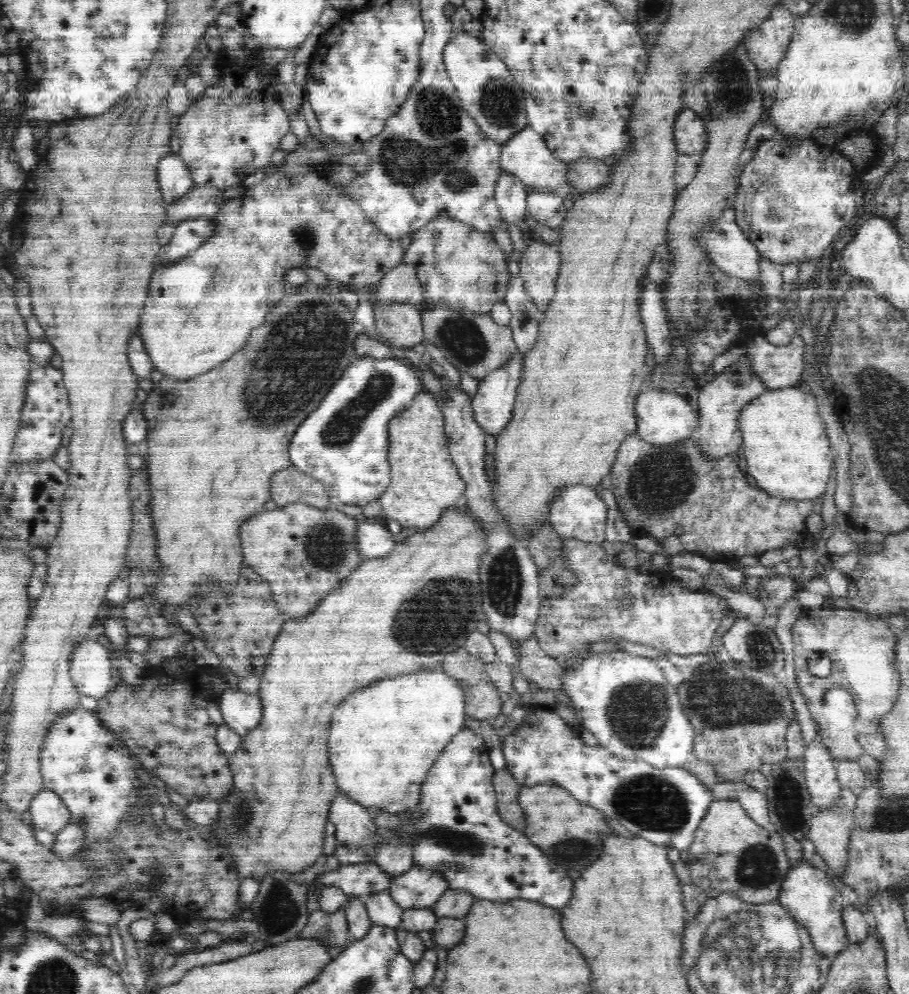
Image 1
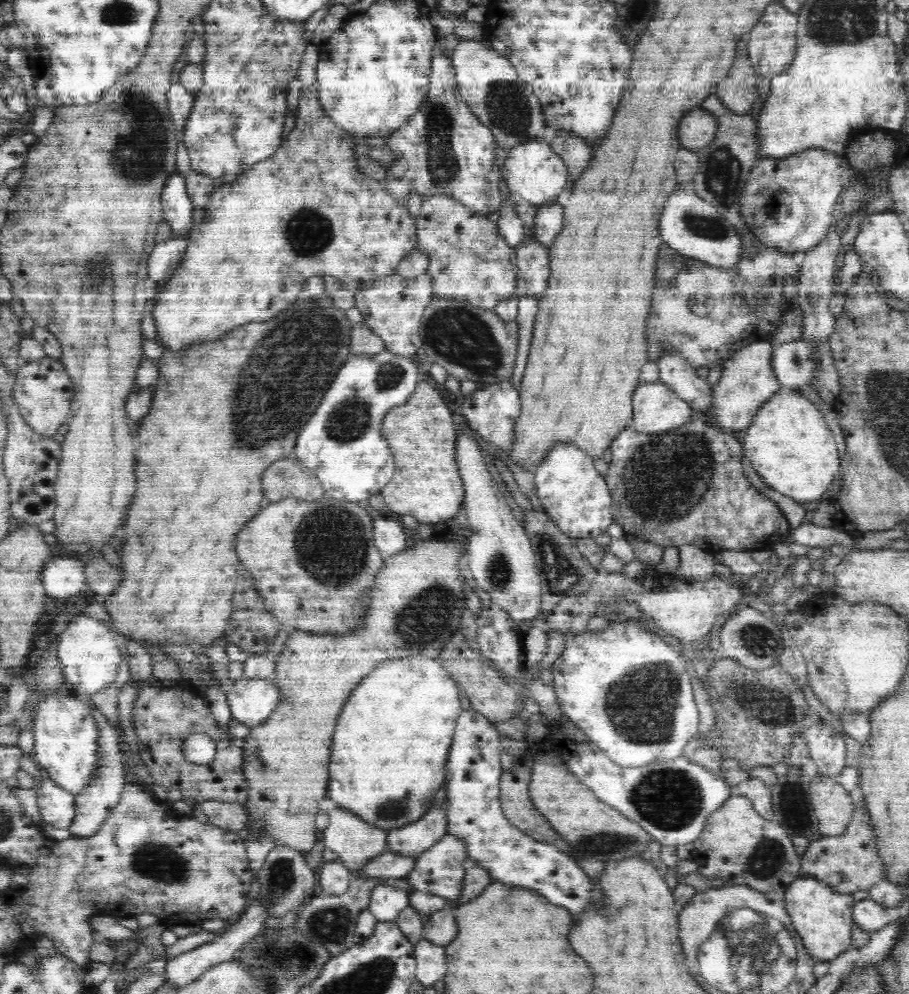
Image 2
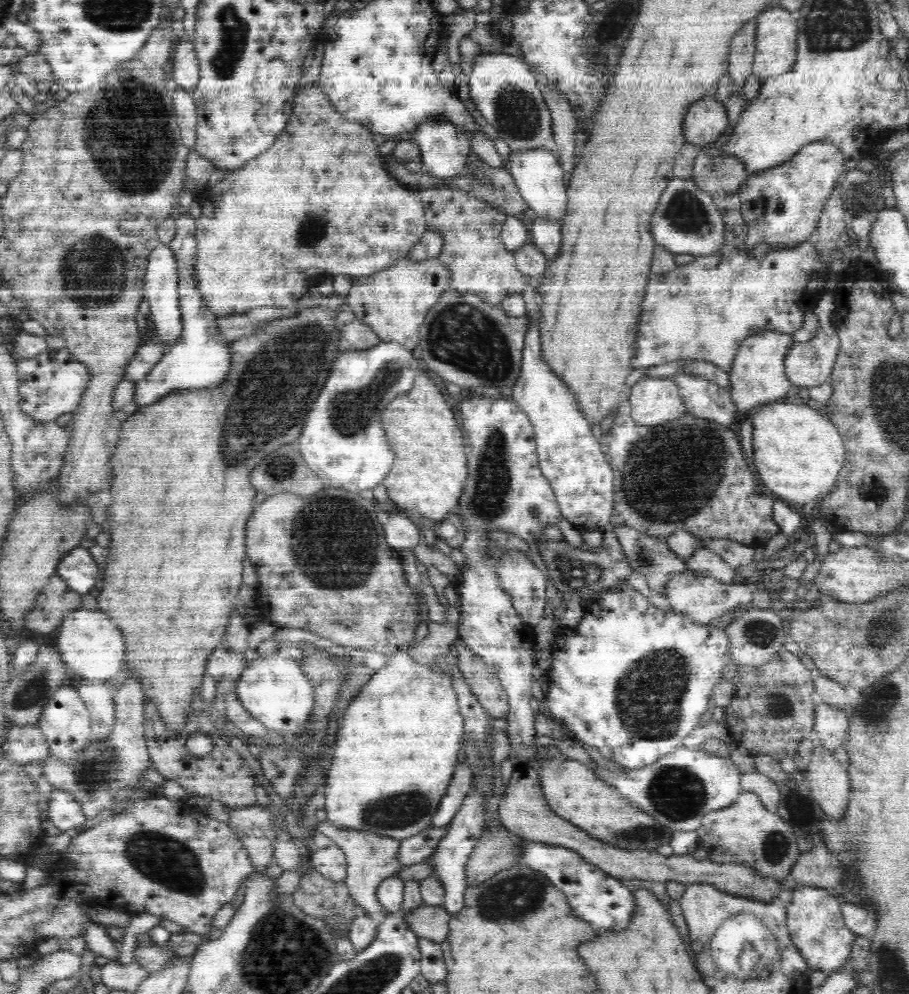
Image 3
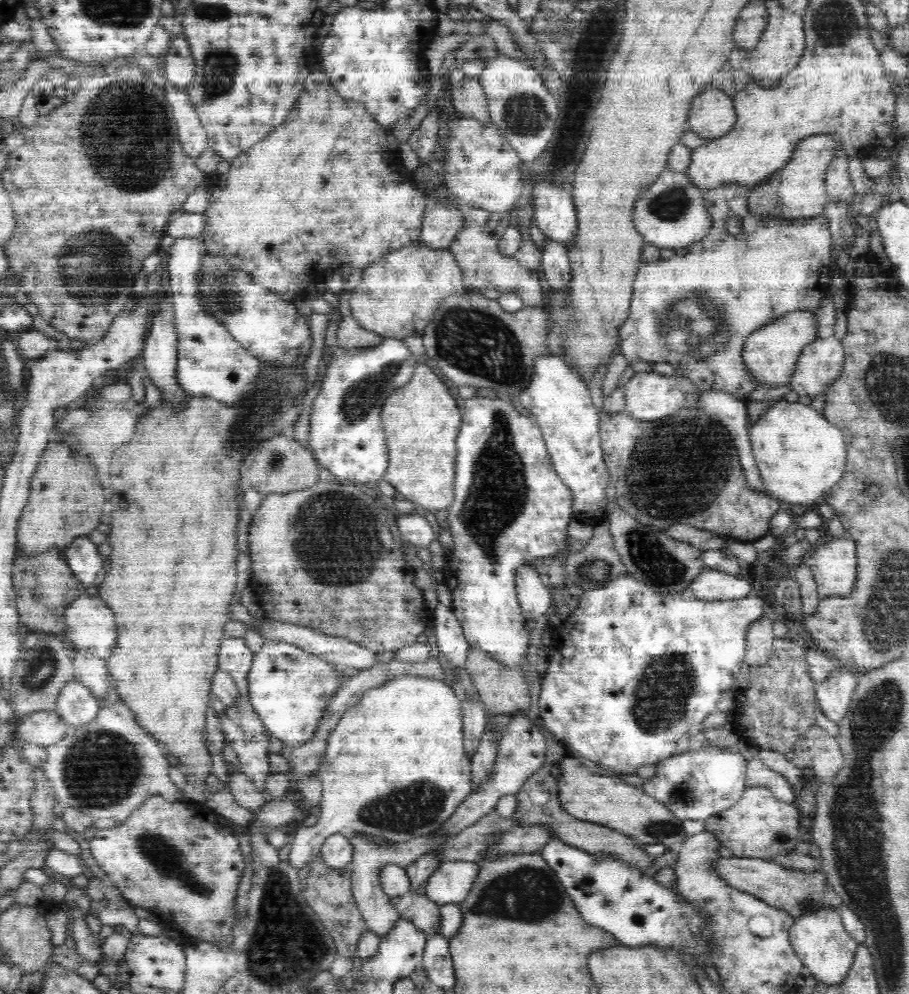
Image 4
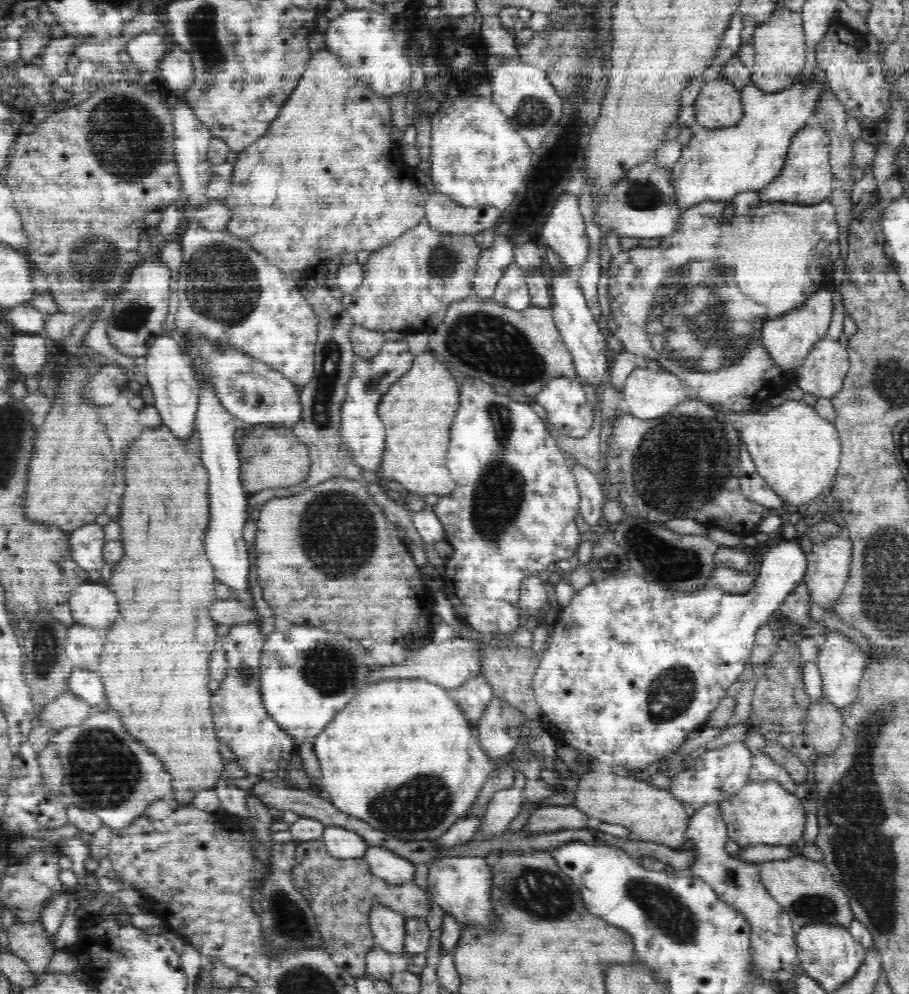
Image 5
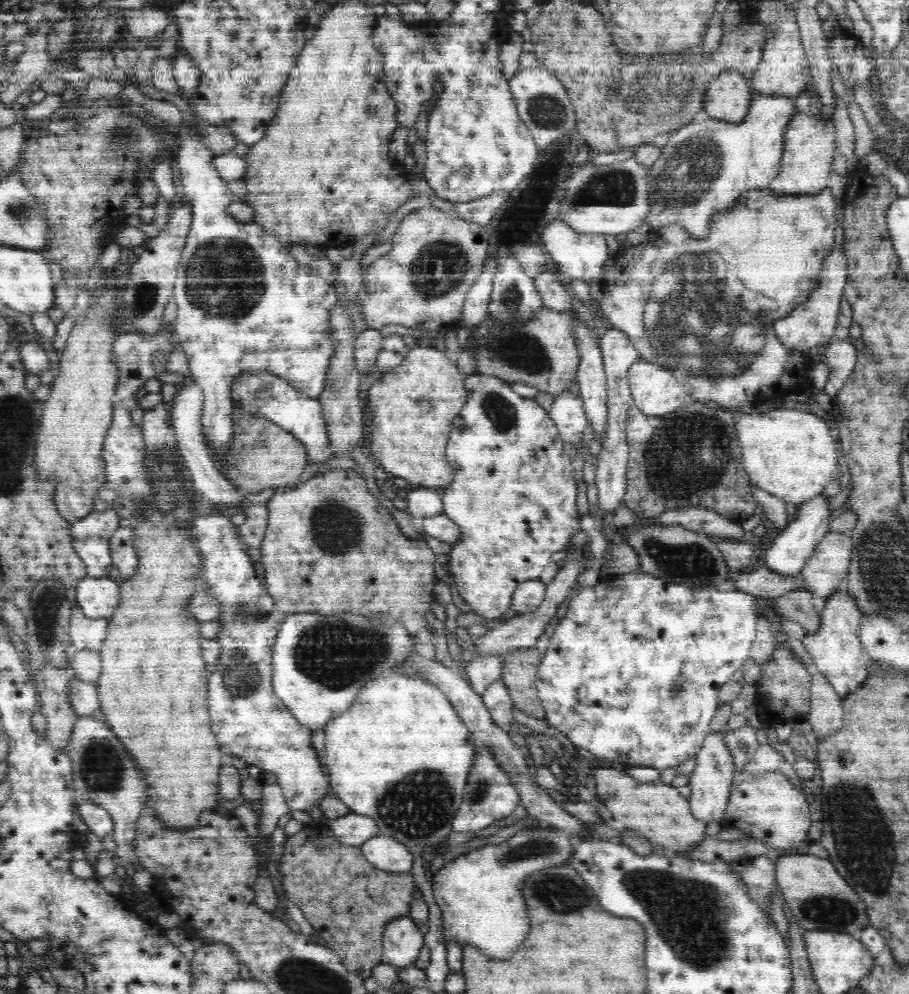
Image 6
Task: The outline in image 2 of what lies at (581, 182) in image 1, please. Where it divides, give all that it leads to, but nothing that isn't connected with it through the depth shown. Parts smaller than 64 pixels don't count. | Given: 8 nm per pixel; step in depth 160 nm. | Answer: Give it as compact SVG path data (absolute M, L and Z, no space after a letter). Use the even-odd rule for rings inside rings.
M560 130L556 132L550 145L564 161L569 177L572 180L579 178L590 162L590 147L584 139L576 136L573 132L568 134L566 131Z

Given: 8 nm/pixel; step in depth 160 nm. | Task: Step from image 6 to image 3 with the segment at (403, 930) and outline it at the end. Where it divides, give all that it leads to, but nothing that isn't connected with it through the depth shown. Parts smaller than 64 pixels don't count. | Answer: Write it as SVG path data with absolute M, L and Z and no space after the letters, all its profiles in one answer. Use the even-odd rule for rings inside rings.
M327 821L318 823L316 830L328 837L332 844L343 850L347 860L345 884L351 897L355 900L356 906L360 908L360 912L368 915L388 914L388 909L382 906L380 899L377 898L377 888L386 878L392 877L394 872L408 868L398 857L401 842L378 834L336 829L336 826Z

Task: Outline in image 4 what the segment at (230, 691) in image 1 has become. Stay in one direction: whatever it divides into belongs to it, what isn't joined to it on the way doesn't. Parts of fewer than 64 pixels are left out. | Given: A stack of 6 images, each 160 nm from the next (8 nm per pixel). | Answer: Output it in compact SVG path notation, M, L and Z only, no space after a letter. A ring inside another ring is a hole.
M265 640L249 670L249 701L274 738L282 740L286 747L297 748L312 740L330 700L347 680L344 677L342 681L341 672L340 667L294 643Z

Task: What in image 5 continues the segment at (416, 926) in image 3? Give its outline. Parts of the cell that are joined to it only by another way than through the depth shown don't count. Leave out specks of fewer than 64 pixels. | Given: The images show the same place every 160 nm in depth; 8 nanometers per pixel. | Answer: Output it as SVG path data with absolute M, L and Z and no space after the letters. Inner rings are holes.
M312 840L310 842L304 842L304 843L300 843L297 844L295 852L294 852L294 857L296 860L296 866L295 868L290 872L290 877L292 878L292 882L294 883L294 887L296 887L296 891L300 891L300 894L304 895L304 898L306 899L306 901L308 901L308 904L310 905L311 908L311 912L314 913L314 918L315 918L315 924L318 925L318 930L322 936L323 939L323 949L326 953L332 955L333 957L333 961L337 963L338 966L344 967L352 976L359 978L359 977L365 977L365 970L367 970L366 968L366 963L365 963L365 958L368 956L368 954L370 952L372 952L376 947L375 947L375 943L374 943L374 936L373 936L373 931L370 928L369 925L369 914L370 912L372 912L372 910L374 909L374 906L378 906L378 905L384 905L396 912L402 913L405 917L407 918L414 918L416 917L424 917L424 919L428 920L428 918L425 918L426 915L430 914L430 908L432 908L432 900L429 898L429 895L425 892L424 889L420 889L420 887L418 887L414 882L410 882L410 883L402 883L402 884L390 884L390 883L386 883L384 879L380 879L378 878L378 876L374 875L371 872L371 869L369 868L369 865L367 864L366 860L364 858L334 858L333 855L328 854L328 851L326 849L326 846L324 845L323 841L320 840Z

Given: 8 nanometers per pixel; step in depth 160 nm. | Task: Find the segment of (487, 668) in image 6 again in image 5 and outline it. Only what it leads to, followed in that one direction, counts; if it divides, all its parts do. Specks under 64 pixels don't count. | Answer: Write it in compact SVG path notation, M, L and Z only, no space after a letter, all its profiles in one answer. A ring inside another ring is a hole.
M481 674L466 680L460 688L447 689L447 691L471 724L479 724L486 710L486 704L493 698L493 690Z

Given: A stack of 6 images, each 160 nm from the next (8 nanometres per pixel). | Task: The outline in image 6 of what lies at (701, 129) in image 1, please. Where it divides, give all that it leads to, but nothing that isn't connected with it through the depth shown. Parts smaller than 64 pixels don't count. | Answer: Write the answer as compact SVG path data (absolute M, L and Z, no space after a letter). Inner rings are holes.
M726 70L713 78L705 96L705 111L710 118L739 123L752 104L750 78L738 70Z

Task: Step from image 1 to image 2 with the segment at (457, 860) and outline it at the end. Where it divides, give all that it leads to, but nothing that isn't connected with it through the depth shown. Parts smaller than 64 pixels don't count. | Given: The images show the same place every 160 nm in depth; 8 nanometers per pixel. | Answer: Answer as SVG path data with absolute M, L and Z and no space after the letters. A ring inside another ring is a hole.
M462 710L459 712L458 720L456 720L456 732L453 736L453 741L449 752L449 760L445 772L446 797L444 799L444 803L446 803L446 835L458 836L458 839L465 840L466 844L469 844L468 862L465 864L467 870L470 870L470 868L476 866L484 868L484 870L490 873L492 883L504 883L513 886L530 887L530 889L536 890L538 893L542 892L542 894L546 894L546 898L550 898L550 902L558 902L558 906L566 906L566 908L572 912L572 914L580 914L580 912L582 912L586 906L590 906L590 904L592 904L592 902L596 902L598 898L604 898L604 896L602 896L602 890L600 890L600 888L598 888L598 886L596 886L596 884L594 884L594 882L592 882L592 880L590 880L590 878L588 878L588 876L586 876L586 874L584 874L584 872L578 868L578 864L572 860L570 854L566 854L550 844L536 841L534 838L524 834L524 832L517 830L515 826L504 817L504 813L501 810L501 805L499 802L500 777L504 771L500 765L500 754L502 754L504 747L502 746L502 743L499 742L499 734L500 732L496 730L495 723L490 722L484 714L480 713L480 711Z

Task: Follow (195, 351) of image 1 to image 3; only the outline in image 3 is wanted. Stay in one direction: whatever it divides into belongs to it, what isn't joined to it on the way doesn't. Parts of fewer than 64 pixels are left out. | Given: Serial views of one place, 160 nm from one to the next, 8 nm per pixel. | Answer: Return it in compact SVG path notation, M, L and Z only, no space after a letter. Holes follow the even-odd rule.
M320 86L300 90L295 98L292 116L287 123L286 129L275 139L268 150L258 154L256 158L252 158L246 162L246 166L234 169L219 175L212 181L200 194L197 199L202 207L202 214L196 219L197 231L197 256L196 256L196 277L198 278L198 289L200 289L202 297L208 303L213 313L220 318L226 318L231 314L243 314L255 308L264 307L280 307L280 308L297 308L297 300L310 290L308 280L312 276L318 274L346 274L353 279L370 274L376 274L380 270L391 266L396 259L408 256L409 250L420 242L422 235L427 231L425 225L424 207L418 191L412 188L402 188L400 184L396 184L394 178L388 176L388 172L384 172L382 168L382 160L380 154L376 150L376 142L372 140L372 134L368 127L354 122L344 120L334 106L330 104L330 99L324 94L324 90L320 90Z

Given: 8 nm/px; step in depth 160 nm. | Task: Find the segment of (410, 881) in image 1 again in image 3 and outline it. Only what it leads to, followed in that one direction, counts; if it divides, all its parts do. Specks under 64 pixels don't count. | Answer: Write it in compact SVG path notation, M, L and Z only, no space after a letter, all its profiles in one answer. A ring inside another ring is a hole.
M475 786L470 788L466 798L464 798L462 807L460 807L460 811L451 821L446 836L442 838L438 848L429 856L429 862L432 862L432 874L430 877L445 882L446 894L442 906L451 916L460 912L465 905L464 894L466 894L466 888L468 887L465 874L466 864L472 850L478 845L480 838L483 836L483 830L486 828L486 802L486 796L481 794L479 788L475 788Z

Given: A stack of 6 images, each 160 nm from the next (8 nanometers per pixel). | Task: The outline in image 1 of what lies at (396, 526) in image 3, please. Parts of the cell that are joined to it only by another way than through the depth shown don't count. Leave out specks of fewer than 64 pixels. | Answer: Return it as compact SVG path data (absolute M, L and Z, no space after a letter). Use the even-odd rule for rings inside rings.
M378 518L374 522L358 524L358 547L364 555L364 560L370 558L382 558L393 552L398 542L394 541L393 533L386 530L382 524L378 524Z

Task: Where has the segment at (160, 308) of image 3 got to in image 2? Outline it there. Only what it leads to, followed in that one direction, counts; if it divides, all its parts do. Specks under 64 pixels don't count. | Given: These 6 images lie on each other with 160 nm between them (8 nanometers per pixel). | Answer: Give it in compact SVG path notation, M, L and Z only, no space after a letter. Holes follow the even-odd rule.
M172 235L168 240L156 243L148 254L148 277L154 284L153 290L157 293L161 288L156 283L170 277L173 270L182 262L187 248L187 238L178 238Z

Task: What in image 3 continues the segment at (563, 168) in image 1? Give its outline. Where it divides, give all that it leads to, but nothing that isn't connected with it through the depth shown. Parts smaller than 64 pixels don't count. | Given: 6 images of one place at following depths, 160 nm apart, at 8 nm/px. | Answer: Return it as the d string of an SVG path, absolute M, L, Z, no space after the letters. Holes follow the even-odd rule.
M550 146L532 149L526 152L510 153L508 161L503 165L512 176L514 184L522 198L528 203L537 217L555 222L564 220L567 209L567 185L558 155Z

